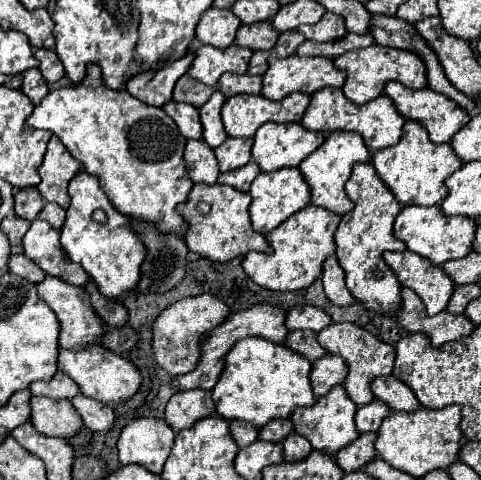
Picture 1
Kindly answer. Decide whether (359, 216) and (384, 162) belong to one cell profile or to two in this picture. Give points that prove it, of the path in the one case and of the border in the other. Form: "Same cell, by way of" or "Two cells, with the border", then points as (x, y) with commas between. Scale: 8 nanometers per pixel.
Two cells, with the border (371, 162), (376, 168), (376, 173), (378, 173), (380, 179), (386, 183), (390, 191), (394, 193), (394, 197), (403, 206)

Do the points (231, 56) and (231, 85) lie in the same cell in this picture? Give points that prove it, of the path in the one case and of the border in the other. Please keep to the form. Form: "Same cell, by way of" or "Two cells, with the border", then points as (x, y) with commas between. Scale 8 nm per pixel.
Two cells, with the border (217, 86), (220, 77), (224, 73), (235, 73), (236, 75), (246, 74)

